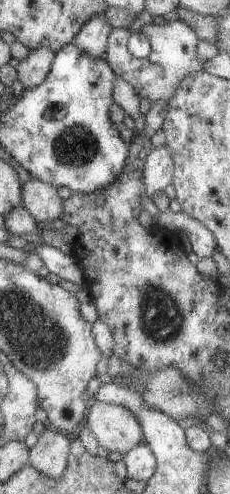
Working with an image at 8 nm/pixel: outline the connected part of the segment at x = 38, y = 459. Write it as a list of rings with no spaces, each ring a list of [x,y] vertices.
[[[44,429],[29,447],[28,463],[43,475],[58,478],[67,466],[70,442],[69,435]]]

